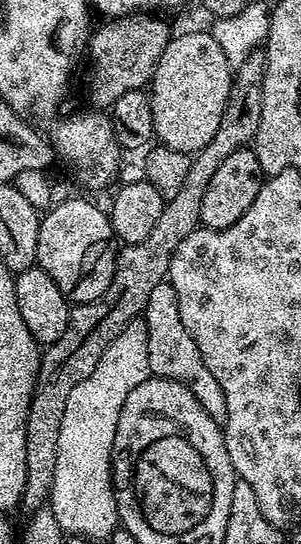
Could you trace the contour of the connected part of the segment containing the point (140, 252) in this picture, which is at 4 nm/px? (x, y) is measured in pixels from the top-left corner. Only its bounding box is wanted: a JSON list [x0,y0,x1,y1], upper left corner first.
[21,49,266,513]

